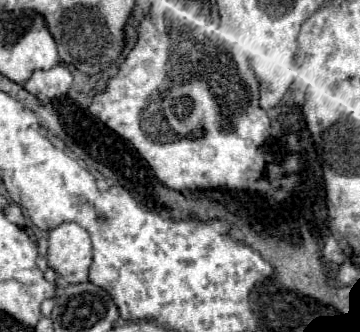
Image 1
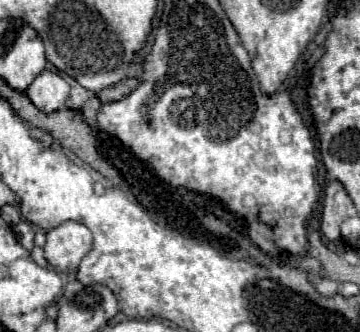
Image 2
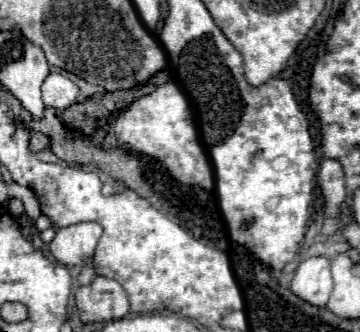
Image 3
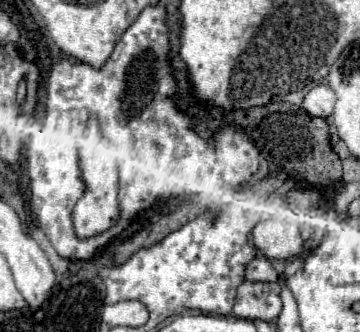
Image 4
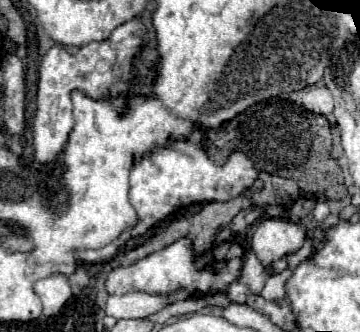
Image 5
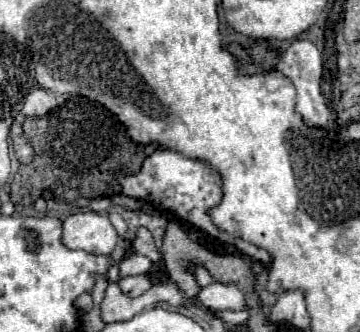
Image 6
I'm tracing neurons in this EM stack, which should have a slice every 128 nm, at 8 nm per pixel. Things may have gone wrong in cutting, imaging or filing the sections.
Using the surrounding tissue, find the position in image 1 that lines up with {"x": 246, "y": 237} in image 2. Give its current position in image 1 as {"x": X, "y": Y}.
{"x": 250, "y": 239}

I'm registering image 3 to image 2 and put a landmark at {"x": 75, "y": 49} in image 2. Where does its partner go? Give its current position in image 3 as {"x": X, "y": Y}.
{"x": 84, "y": 45}

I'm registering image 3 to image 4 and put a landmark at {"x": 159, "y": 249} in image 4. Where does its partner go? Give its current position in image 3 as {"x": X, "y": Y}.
{"x": 205, "y": 246}

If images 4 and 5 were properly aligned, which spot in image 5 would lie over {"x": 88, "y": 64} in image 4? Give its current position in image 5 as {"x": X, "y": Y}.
{"x": 82, "y": 62}

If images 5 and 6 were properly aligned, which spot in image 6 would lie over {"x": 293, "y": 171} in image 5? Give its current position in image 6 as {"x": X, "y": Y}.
{"x": 66, "y": 171}

